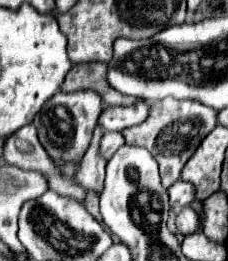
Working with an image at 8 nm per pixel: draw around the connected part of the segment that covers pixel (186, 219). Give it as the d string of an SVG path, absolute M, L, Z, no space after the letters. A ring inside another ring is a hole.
M183 207L177 215L177 229L183 235L195 233L199 229L199 223L201 223L201 215L193 207Z

